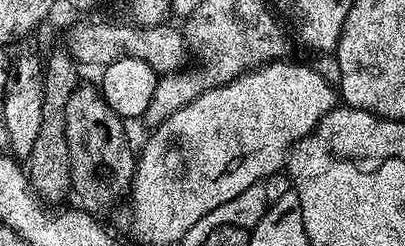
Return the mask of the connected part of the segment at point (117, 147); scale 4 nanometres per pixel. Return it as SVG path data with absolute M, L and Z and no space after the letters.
M81 82L70 94L70 100L66 102L66 146L68 147L68 170L72 173L71 191L80 195L79 207L85 212L101 214L111 204L123 201L129 195L132 184L132 173L136 171L137 157L134 148L124 144L125 121L102 98L99 87L95 83Z

